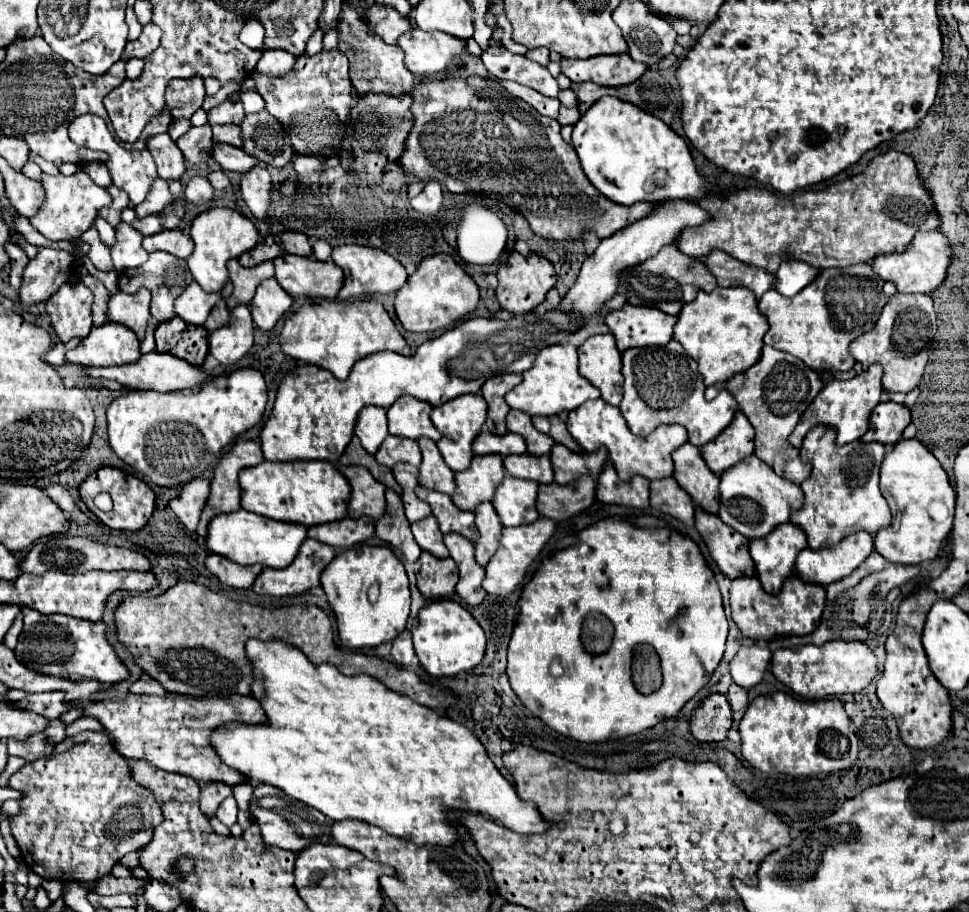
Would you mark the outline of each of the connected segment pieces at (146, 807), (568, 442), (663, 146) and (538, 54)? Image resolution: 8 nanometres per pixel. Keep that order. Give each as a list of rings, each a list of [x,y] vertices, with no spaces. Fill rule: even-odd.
[[[84,731],[78,737],[66,737],[64,741],[60,741],[60,743],[54,745],[54,749],[52,749],[50,755],[40,757],[36,761],[30,761],[30,763],[24,765],[22,771],[10,775],[8,787],[22,793],[22,799],[18,801],[20,813],[14,815],[14,817],[10,817],[10,831],[12,831],[12,835],[14,835],[14,839],[16,839],[18,847],[20,847],[20,855],[22,855],[24,863],[28,865],[30,871],[34,871],[36,875],[40,875],[42,879],[56,879],[56,881],[62,881],[62,883],[100,879],[102,871],[110,871],[120,857],[124,857],[126,853],[142,849],[152,839],[154,827],[162,821],[162,813],[160,813],[158,803],[154,801],[154,797],[150,795],[150,791],[146,791],[142,785],[138,785],[138,783],[134,783],[130,779],[130,775],[128,775],[128,759],[122,759],[122,755],[118,755],[114,751],[112,741],[110,741],[110,737],[104,731]]]
[[[550,417],[550,419],[532,419],[532,423],[534,423],[534,427],[536,427],[540,433],[550,435],[556,443],[568,447],[570,451],[574,451],[574,453],[580,453],[580,451],[582,451],[582,447],[580,447],[580,445],[574,441],[574,437],[568,433],[566,423],[564,423],[560,417]]]
[[[602,97],[590,107],[572,131],[572,145],[590,183],[620,205],[638,201],[700,199],[718,187],[708,185],[696,171],[688,143],[662,119],[648,115],[632,103]]]
[[[540,47],[540,49],[530,49],[530,51],[526,51],[526,57],[528,57],[530,61],[536,61],[536,63],[540,63],[542,67],[546,67],[546,65],[550,63],[550,51],[546,51],[544,47]]]

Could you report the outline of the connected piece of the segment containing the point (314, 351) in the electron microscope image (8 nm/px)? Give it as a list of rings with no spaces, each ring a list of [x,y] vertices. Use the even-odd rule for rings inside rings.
[[[306,301],[296,313],[286,317],[280,347],[292,359],[300,359],[310,365],[328,369],[336,379],[346,379],[352,365],[378,351],[394,351],[400,355],[410,355],[410,349],[390,319],[388,311],[378,301]]]

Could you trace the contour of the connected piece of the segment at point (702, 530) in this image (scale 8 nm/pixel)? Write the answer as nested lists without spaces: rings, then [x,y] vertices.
[[[696,509],[696,529],[704,539],[710,557],[728,579],[754,577],[754,561],[748,553],[748,539],[726,527],[718,515]]]

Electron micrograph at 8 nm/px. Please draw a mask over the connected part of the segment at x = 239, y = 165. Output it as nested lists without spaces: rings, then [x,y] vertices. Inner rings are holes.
[[[226,143],[214,145],[214,159],[222,165],[224,171],[236,171],[236,173],[246,173],[254,165],[262,165],[262,161],[258,161],[254,155],[248,155],[246,151]]]

